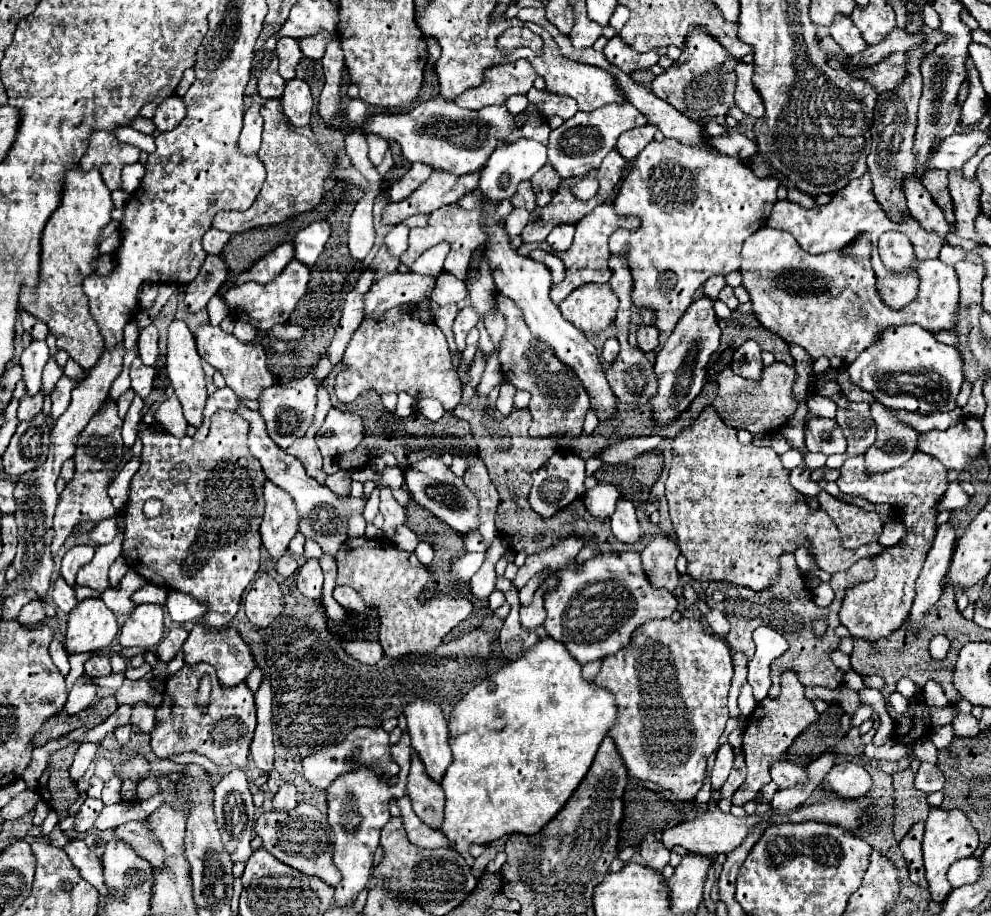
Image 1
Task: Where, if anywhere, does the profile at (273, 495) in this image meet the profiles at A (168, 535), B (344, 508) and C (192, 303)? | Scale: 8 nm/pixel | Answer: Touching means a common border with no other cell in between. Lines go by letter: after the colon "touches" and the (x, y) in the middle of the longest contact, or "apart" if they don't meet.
A: touches (263, 512)
B: touches (291, 499)
C: apart

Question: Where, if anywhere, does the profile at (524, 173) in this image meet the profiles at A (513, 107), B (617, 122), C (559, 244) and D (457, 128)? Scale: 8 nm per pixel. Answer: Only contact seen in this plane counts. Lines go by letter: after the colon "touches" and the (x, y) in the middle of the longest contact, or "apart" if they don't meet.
A: apart
B: touches (546, 153)
C: apart
D: touches (511, 142)

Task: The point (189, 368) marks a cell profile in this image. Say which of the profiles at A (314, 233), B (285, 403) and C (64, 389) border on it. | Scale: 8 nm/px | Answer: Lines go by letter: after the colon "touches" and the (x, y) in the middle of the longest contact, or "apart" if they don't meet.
A: apart
B: apart
C: apart

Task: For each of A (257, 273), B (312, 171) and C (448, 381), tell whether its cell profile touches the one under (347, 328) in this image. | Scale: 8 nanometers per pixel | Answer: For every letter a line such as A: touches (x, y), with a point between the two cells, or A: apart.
A: apart
B: apart
C: touches (349, 340)

